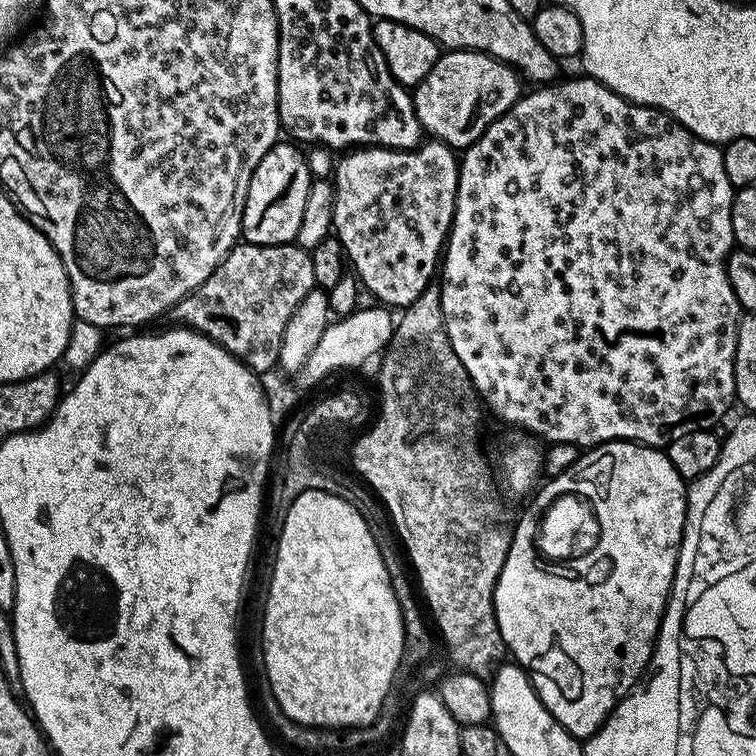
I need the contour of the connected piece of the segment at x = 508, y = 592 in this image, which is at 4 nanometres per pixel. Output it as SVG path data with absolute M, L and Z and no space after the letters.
M611 440L609 444L598 444L595 448L587 449L581 456L577 458L574 462L574 466L570 470L564 472L567 476L572 476L572 480L592 480L592 500L596 500L594 505L594 510L598 514L599 520L604 520L602 525L602 535L604 535L604 540L600 540L600 548L596 548L596 552L592 552L592 556L588 556L588 560L580 560L580 564L566 564L566 567L563 569L564 572L559 572L559 567L553 566L551 563L545 562L543 559L540 559L536 555L536 545L535 543L528 542L528 545L525 546L524 552L519 552L516 546L509 548L508 557L506 562L502 566L502 574L498 578L496 583L496 589L494 590L494 610L496 611L496 621L500 627L500 633L504 639L507 651L509 653L513 652L515 663L519 664L521 668L527 672L528 677L532 680L532 686L535 688L536 693L540 701L546 706L546 710L550 710L550 714L560 723L560 725L565 728L571 736L577 738L587 738L593 736L600 725L612 715L613 708L628 695L629 692L633 691L637 687L638 681L645 675L646 669L649 667L650 661L654 655L654 641L660 631L660 621L663 617L664 610L666 607L666 601L672 590L672 582L676 579L676 559L680 556L680 539L684 537L684 529L686 527L684 523L684 515L688 513L688 501L689 497L684 496L684 487L686 487L686 481L684 477L678 474L678 470L674 470L674 466L670 462L667 451L661 450L659 448L649 448L646 444L638 444L631 440Z

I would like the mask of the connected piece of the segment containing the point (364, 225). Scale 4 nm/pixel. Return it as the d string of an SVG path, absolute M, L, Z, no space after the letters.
M435 138L429 139L427 142L421 143L419 148L410 148L401 150L399 148L378 148L375 146L360 146L355 150L348 150L343 153L344 156L335 161L334 164L334 218L332 226L334 235L340 241L340 245L344 248L344 254L349 265L352 264L355 275L358 277L359 283L362 285L363 291L368 292L372 296L377 296L381 305L387 306L392 310L403 310L419 300L420 295L428 289L433 283L434 277L438 272L438 265L442 260L442 253L446 247L448 233L452 230L452 219L454 218L454 210L456 209L456 191L458 190L458 178L460 177L460 162L457 153L449 148L443 140Z

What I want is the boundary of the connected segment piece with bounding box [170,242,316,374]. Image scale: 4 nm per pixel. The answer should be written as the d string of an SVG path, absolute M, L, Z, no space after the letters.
M237 243L228 256L189 296L170 310L177 325L192 328L222 345L241 364L265 374L280 363L286 322L298 310L302 298L316 287L312 257L299 244Z

